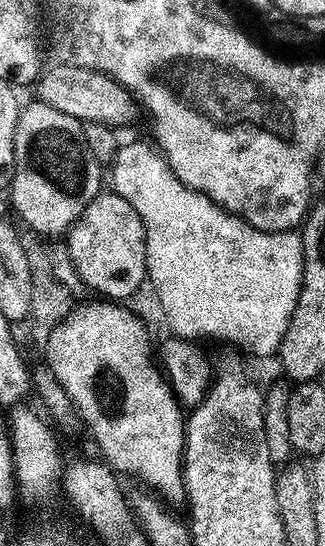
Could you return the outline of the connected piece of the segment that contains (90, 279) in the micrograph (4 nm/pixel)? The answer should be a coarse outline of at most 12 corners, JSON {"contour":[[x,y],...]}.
{"contour":[[104,190],[68,229],[81,285],[127,301],[147,277],[142,218]]}

